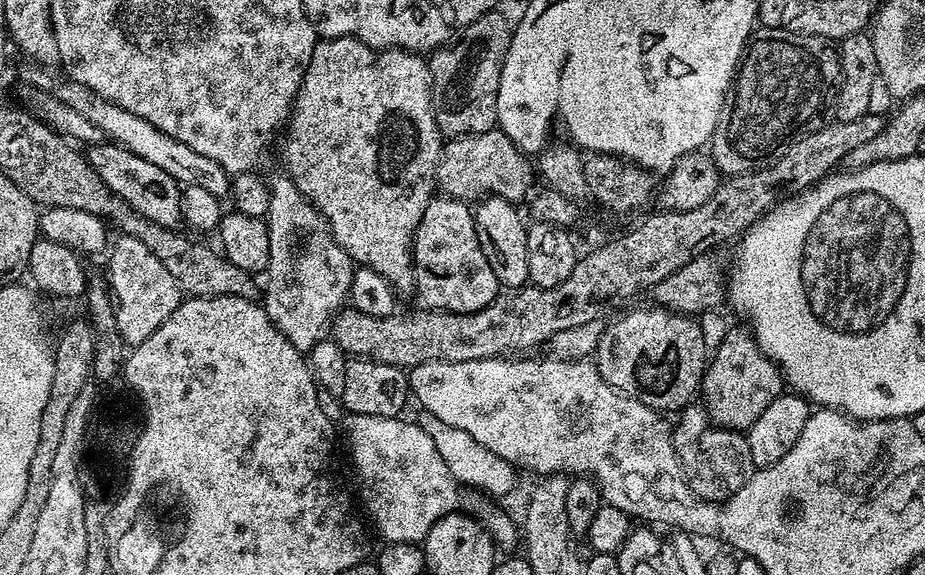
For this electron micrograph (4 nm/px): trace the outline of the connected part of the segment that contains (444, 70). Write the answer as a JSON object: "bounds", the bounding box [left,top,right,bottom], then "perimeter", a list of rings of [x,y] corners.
{"bounds":[431,10,513,137],"perimeter":[[[493,10],[482,14],[482,18],[466,26],[455,39],[431,53],[432,109],[436,125],[445,137],[473,136],[497,127],[498,86],[513,30],[502,13]]]}

